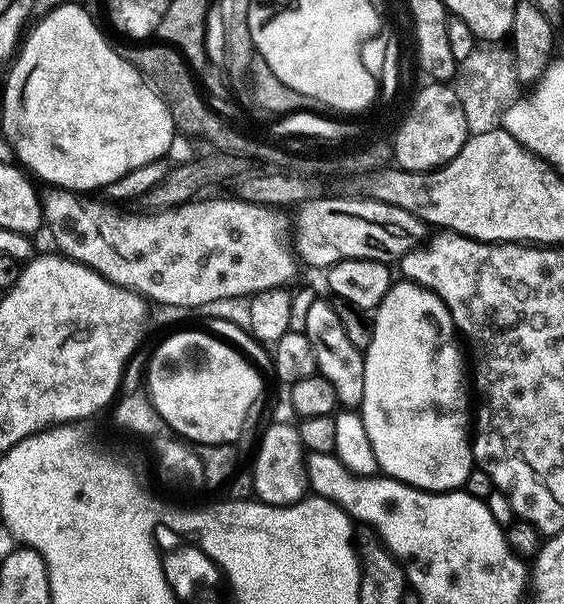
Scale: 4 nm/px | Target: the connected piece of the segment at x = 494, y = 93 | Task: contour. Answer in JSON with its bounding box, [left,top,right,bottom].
[452,48,520,134]

